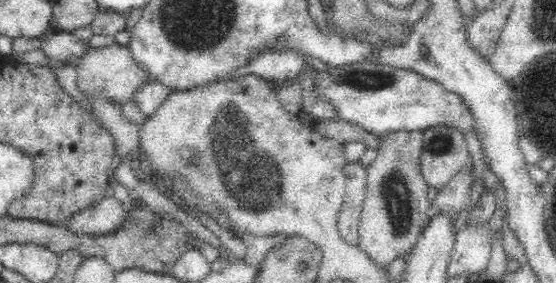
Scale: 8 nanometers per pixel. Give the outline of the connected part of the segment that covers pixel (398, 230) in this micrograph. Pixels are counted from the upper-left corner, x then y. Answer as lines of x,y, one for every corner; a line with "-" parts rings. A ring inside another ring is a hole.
393,129
382,132
380,146
376,148
376,158
366,167
366,184
364,196
361,197
360,214
358,214
359,246
363,252
372,257
378,265
390,265
401,253
412,249
421,236
421,226
428,212
427,182
421,172
423,154
423,129

